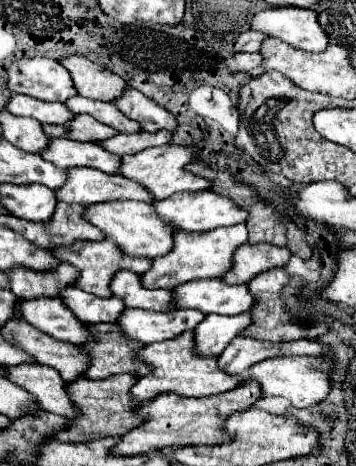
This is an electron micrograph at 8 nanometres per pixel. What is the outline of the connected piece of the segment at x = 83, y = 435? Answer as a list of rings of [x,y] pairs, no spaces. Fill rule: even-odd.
[[[120,374],[120,376],[108,376],[104,380],[80,378],[76,382],[70,382],[68,394],[74,400],[76,408],[80,408],[82,416],[76,418],[74,428],[60,430],[54,438],[60,442],[92,442],[92,440],[106,438],[106,436],[124,436],[132,428],[140,426],[142,420],[140,420],[140,416],[136,416],[136,408],[140,408],[140,402],[132,400],[132,396],[128,396],[128,392],[130,392],[132,384],[136,384],[136,380],[138,380],[136,376]]]

